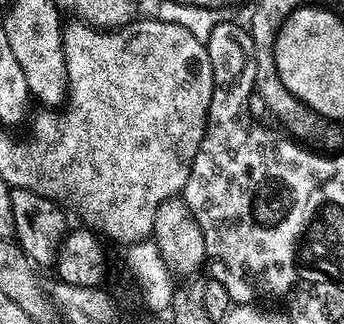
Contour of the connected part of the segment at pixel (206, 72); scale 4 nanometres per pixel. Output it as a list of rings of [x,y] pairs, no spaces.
[[[140,17],[115,29],[101,29],[83,21],[75,22],[69,27],[67,24],[62,31],[66,77],[68,78],[66,98],[68,123],[64,123],[64,147],[56,147],[56,151],[52,151],[52,155],[48,155],[48,191],[39,191],[38,195],[66,207],[70,205],[76,209],[87,228],[100,234],[105,240],[110,239],[120,243],[122,247],[127,247],[130,244],[145,242],[151,236],[154,214],[157,212],[158,205],[179,196],[190,177],[192,162],[202,145],[202,137],[206,134],[210,97],[214,93],[212,62],[208,44],[194,37],[194,34],[182,25],[168,23],[159,17],[152,17],[152,19]]]

